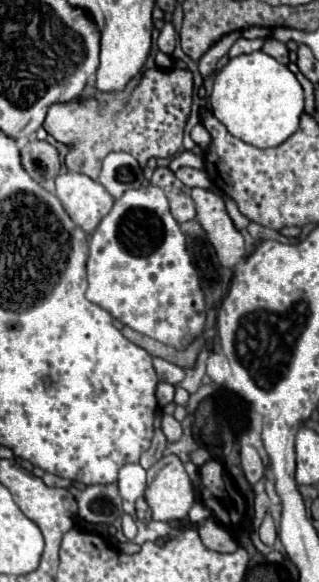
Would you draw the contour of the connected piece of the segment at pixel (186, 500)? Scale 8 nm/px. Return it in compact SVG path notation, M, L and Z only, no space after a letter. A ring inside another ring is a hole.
M169 454L151 470L157 470L157 474L147 484L143 496L153 510L153 520L171 522L185 518L195 496L183 462L177 456Z

